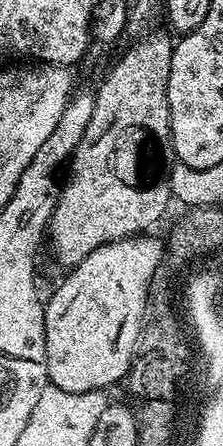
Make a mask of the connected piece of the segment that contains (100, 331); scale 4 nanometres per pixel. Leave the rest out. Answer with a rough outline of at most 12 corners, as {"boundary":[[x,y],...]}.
{"boundary":[[164,243],[89,252],[46,299],[47,380],[106,391],[133,367]]}

